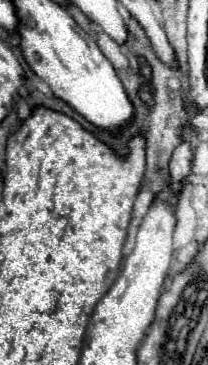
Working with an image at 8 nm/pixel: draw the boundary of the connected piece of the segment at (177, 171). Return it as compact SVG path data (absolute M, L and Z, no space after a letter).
M183 134L183 144L175 148L173 152L173 158L171 158L171 178L173 178L173 184L171 184L171 190L177 192L177 184L181 184L181 180L191 172L191 144L189 144L189 134Z

